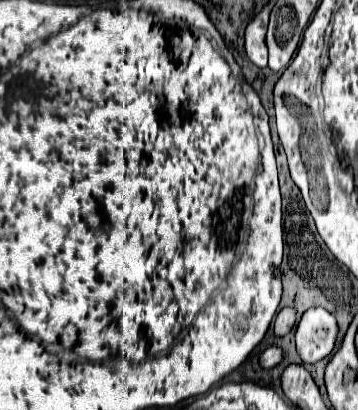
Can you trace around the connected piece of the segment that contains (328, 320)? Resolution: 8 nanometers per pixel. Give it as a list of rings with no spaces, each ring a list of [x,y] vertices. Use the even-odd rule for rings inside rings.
[[[323,307],[305,311],[297,325],[297,353],[305,363],[317,363],[333,353],[339,325],[337,319]]]

